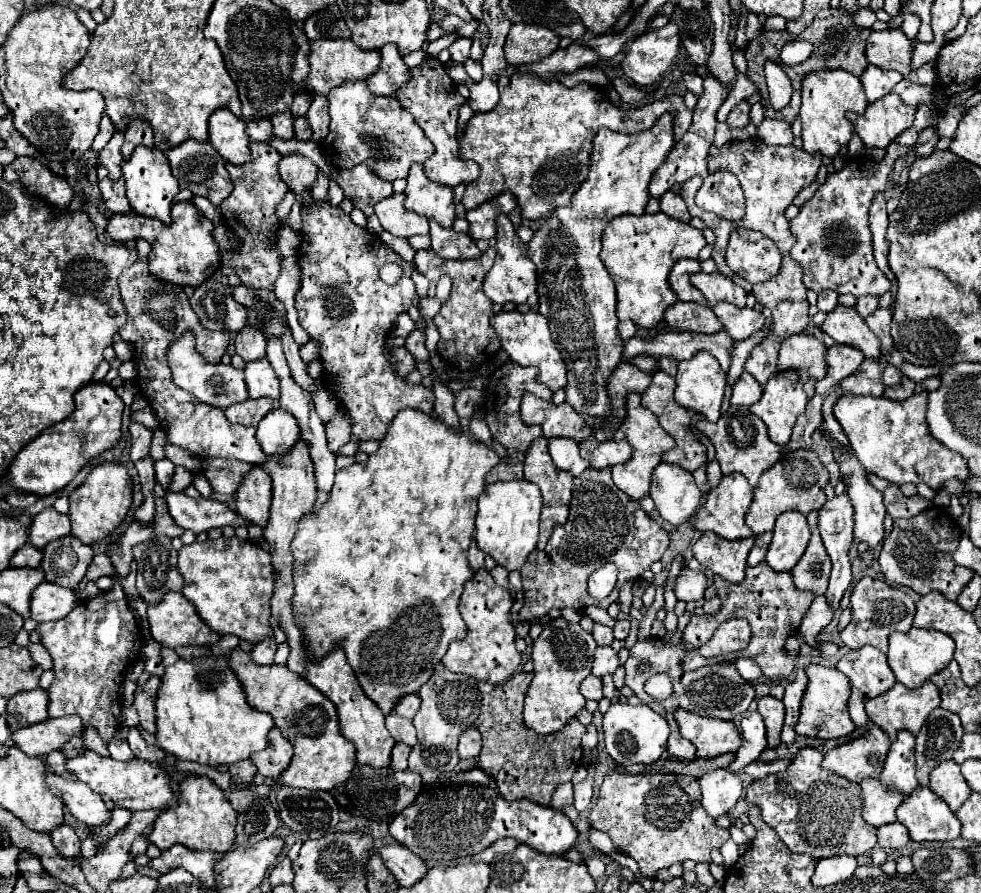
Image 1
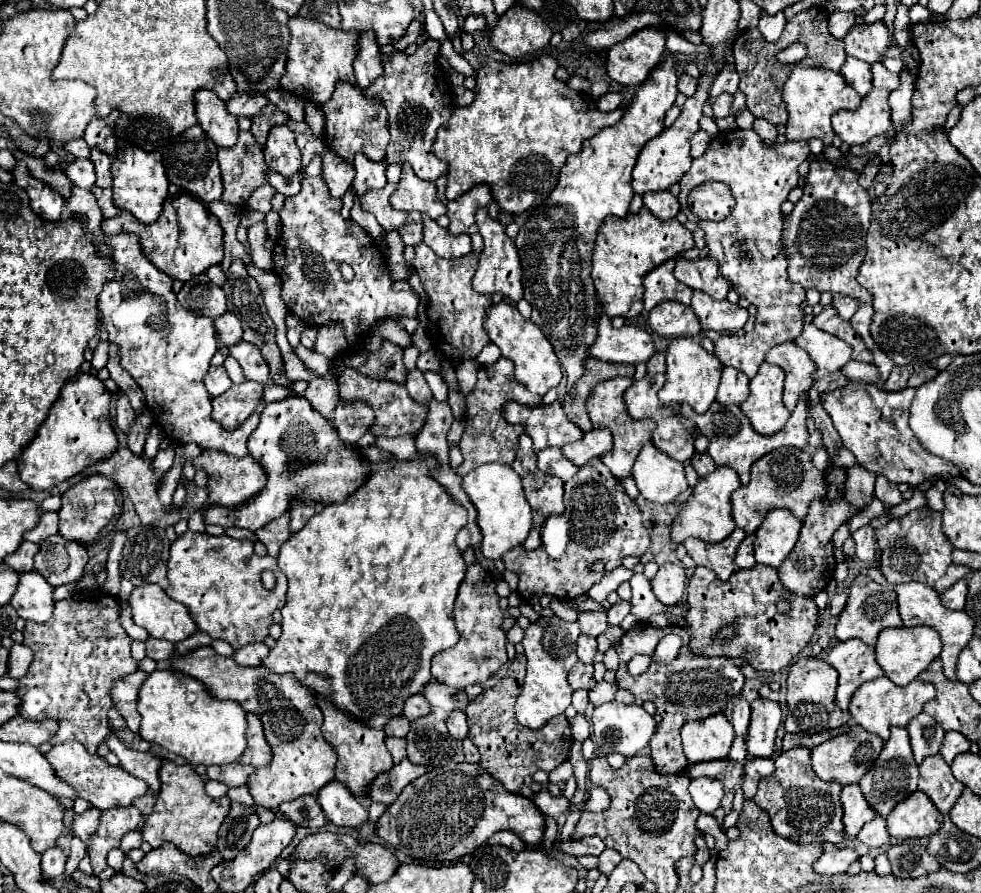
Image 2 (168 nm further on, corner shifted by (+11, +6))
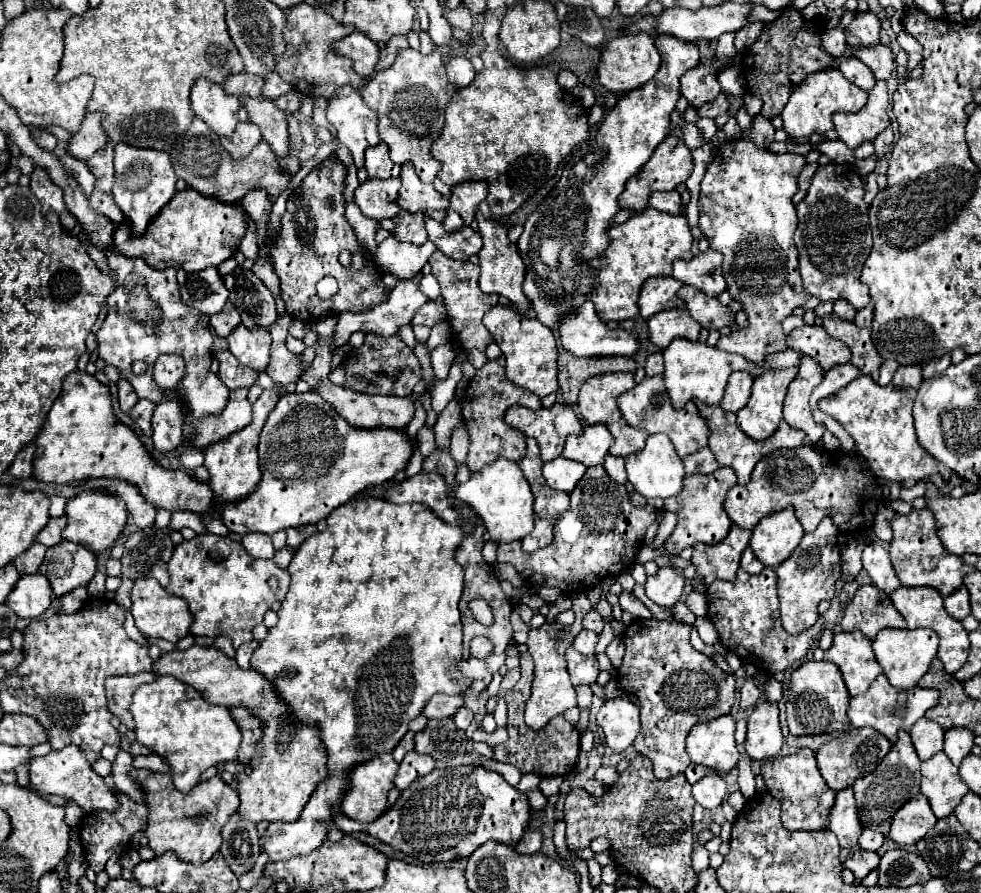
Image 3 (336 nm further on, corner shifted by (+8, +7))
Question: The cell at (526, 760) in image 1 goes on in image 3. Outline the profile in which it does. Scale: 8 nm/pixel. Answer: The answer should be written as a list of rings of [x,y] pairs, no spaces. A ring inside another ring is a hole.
[[[530,654],[520,656],[520,680],[518,684],[506,694],[508,704],[508,740],[504,744],[492,746],[494,760],[506,762],[516,766],[522,774],[538,774],[538,776],[566,776],[574,770],[576,758],[580,752],[580,732],[576,726],[564,720],[564,716],[558,716],[556,720],[550,720],[542,730],[530,730],[524,722],[524,704],[530,698],[530,684],[534,678],[534,662]]]

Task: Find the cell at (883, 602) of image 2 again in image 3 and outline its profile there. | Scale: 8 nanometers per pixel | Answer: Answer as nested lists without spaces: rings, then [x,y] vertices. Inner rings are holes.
[[[872,584],[860,586],[852,602],[844,608],[842,630],[860,630],[868,640],[874,640],[876,634],[884,628],[906,628],[906,622],[894,608],[890,596]]]

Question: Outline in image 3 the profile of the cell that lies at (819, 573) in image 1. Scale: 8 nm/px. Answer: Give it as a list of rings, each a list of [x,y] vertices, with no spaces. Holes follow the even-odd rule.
[[[824,518],[814,532],[804,534],[796,550],[774,568],[778,576],[778,596],[780,596],[780,616],[782,626],[790,634],[806,630],[818,618],[818,604],[822,600],[832,600],[836,594],[834,582],[840,578],[840,546],[838,546],[838,526],[832,518]]]

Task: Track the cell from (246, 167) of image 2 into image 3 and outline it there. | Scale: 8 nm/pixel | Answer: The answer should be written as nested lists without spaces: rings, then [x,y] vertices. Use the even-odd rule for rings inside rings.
[[[238,122],[232,138],[222,138],[222,146],[228,150],[232,160],[242,160],[254,150],[260,138],[262,134],[258,126],[254,126],[252,122]]]

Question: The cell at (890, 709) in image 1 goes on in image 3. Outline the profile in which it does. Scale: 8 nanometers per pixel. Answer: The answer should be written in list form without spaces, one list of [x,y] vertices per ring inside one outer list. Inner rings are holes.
[[[880,674],[864,694],[850,698],[848,718],[850,718],[852,726],[856,726],[856,728],[870,726],[870,728],[878,730],[880,734],[884,734],[894,744],[898,738],[896,736],[898,730],[910,732],[914,722],[920,720],[924,716],[924,712],[936,704],[938,704],[938,690],[928,690],[928,688],[920,688],[920,686],[914,686],[908,690],[898,690],[888,682],[888,678],[884,674]]]

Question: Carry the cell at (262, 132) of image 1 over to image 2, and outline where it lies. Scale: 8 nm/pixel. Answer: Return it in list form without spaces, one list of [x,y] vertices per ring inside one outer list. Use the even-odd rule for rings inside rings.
[[[235,93],[229,101],[227,101],[227,111],[233,115],[245,115],[245,117],[255,117],[269,101],[265,99],[265,95],[259,93],[251,93],[251,95],[239,95]]]

